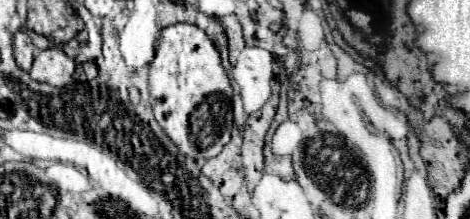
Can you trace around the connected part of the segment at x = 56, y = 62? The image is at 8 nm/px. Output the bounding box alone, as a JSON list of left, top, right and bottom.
[31,49,75,87]

